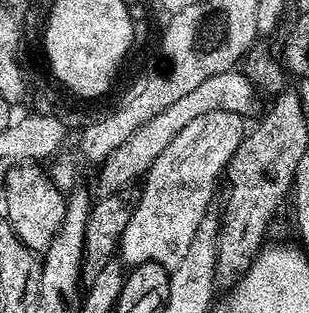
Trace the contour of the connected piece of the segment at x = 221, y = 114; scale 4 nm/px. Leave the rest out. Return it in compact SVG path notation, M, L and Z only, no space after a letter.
M208 111L208 115L200 115L200 119L188 123L188 127L160 151L160 159L152 163L144 178L142 198L137 198L132 219L128 227L124 227L120 257L127 266L158 263L171 270L184 259L200 221L211 212L214 188L217 185L219 188L226 164L248 132L246 124L243 117L232 111Z

